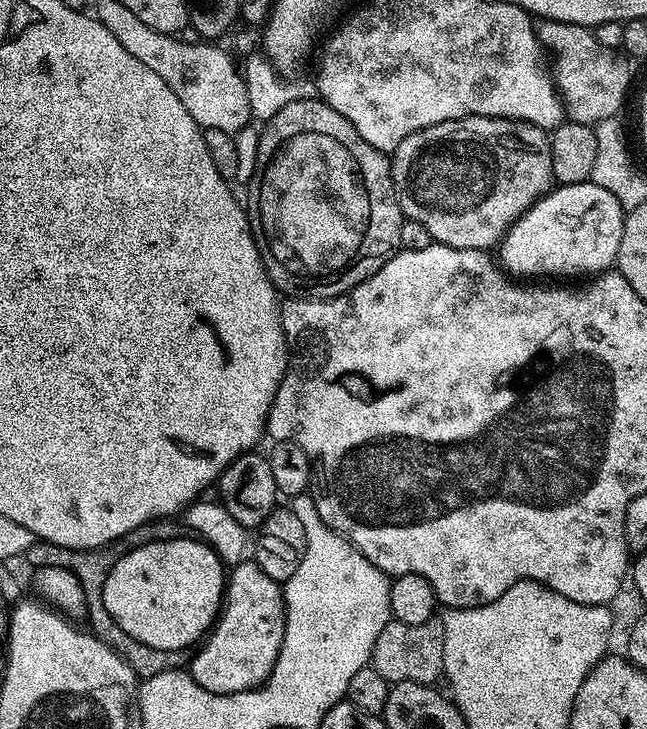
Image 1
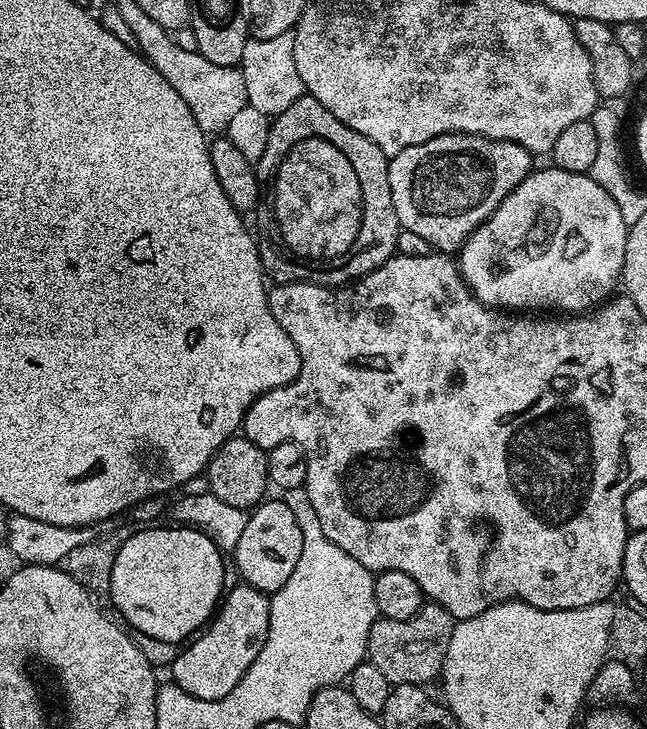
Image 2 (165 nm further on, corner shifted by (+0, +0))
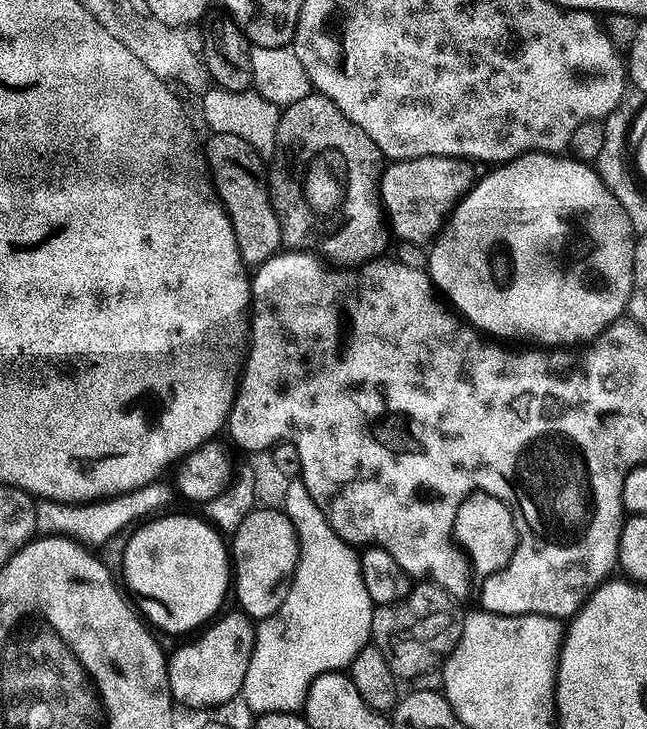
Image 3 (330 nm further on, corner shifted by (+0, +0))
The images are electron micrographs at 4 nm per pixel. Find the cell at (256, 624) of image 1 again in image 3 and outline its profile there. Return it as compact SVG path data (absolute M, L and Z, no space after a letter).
M227 612L213 619L195 637L197 640L193 644L184 644L176 653L168 656L168 681L173 701L177 705L212 708L215 704L228 704L243 693L246 670L254 654L256 624L244 612Z

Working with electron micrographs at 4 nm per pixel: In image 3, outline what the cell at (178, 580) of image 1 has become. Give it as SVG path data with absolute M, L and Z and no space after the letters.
M160 514L141 523L135 529L137 532L133 531L129 535L122 577L124 576L125 582L128 583L127 591L133 597L140 596L134 600L135 607L139 615L153 629L161 628L164 632L193 631L192 633L195 633L225 607L224 595L227 592L229 595L230 592L230 548L225 537L213 528L207 519L199 515L198 517L166 515L168 514Z

